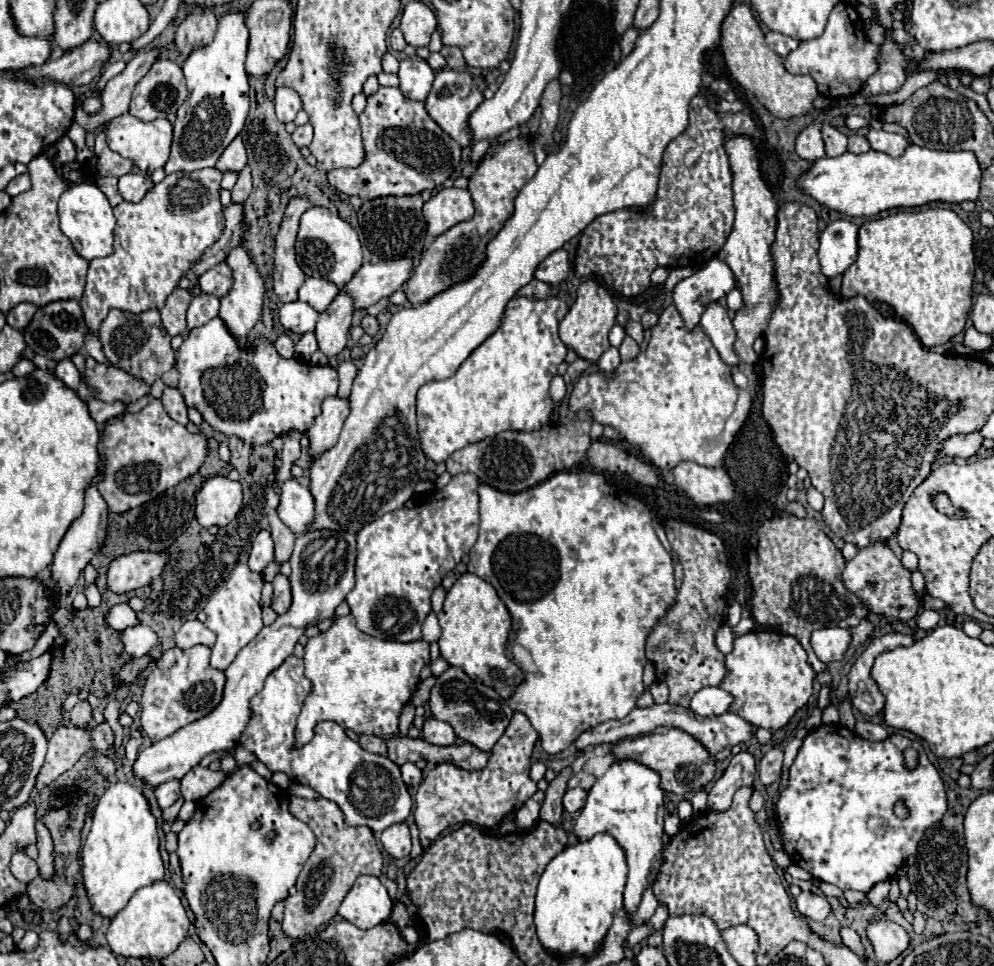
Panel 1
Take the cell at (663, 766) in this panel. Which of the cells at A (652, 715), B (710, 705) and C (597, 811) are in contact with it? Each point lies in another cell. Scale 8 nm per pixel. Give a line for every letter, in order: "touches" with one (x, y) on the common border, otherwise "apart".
A: touches (694, 738)
B: apart
C: touches (648, 766)

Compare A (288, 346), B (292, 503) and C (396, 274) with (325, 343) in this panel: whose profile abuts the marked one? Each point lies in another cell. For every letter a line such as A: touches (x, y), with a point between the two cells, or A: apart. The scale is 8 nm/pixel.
A: apart
B: apart
C: touches (352, 298)

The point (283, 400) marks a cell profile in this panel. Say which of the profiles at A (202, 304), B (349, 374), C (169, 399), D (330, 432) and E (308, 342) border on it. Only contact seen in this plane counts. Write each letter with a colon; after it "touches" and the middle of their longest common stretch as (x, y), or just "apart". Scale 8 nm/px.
A: touches (203, 324)
B: touches (338, 380)
C: touches (182, 397)
D: touches (320, 410)
E: touches (299, 360)

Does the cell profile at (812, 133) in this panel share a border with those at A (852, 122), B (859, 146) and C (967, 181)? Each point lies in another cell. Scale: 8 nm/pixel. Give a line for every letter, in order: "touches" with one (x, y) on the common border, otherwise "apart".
A: apart
B: apart
C: touches (819, 158)

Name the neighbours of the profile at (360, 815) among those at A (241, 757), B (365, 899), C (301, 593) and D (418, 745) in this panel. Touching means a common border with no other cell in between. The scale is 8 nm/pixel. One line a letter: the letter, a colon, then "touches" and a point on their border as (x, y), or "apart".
A: touches (248, 750)
B: apart
C: touches (258, 692)
D: touches (392, 761)

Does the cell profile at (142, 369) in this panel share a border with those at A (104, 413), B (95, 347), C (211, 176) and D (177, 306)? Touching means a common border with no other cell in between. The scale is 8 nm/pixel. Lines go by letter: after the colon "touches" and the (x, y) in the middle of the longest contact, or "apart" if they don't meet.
A: apart
B: touches (102, 350)
C: touches (124, 310)
D: touches (162, 324)

